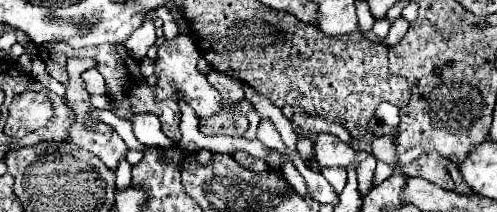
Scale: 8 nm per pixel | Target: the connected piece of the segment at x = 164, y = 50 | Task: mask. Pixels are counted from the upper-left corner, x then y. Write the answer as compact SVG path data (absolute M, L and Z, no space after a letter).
M179 35L171 41L165 41L159 47L157 59L155 59L155 77L157 77L157 85L155 85L155 97L157 99L167 99L167 97L181 97L187 105L191 105L199 119L208 119L215 115L229 115L233 119L237 117L249 117L255 107L251 101L241 99L237 103L227 103L221 99L221 95L217 93L215 87L209 85L209 81L205 79L205 75L201 75L197 71L197 59L199 59L199 51L193 43L193 39L189 35Z

